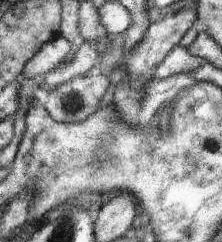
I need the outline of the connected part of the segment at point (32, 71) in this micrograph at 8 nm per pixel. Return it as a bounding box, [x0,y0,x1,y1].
[25,36,76,77]

